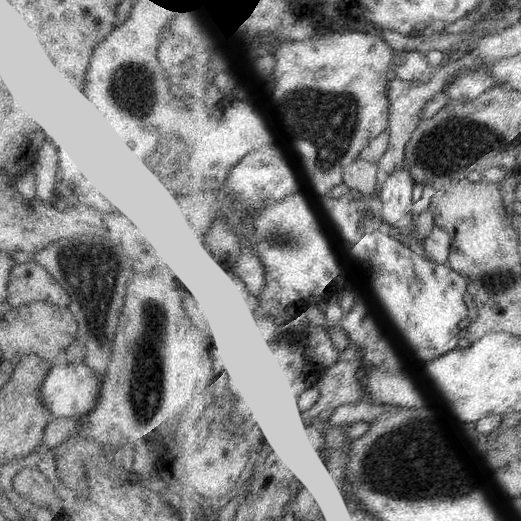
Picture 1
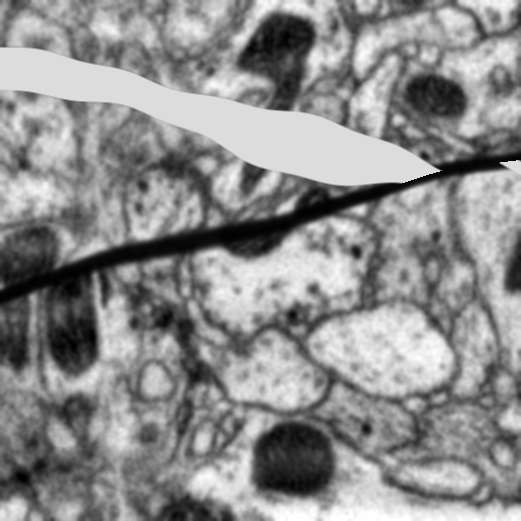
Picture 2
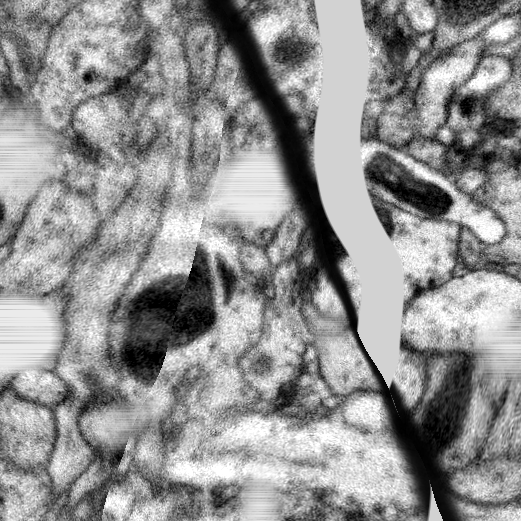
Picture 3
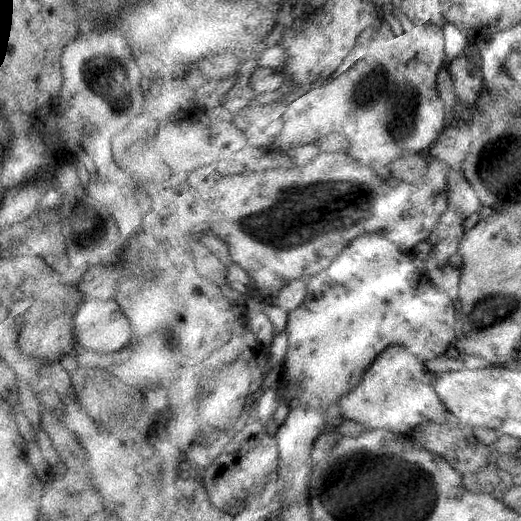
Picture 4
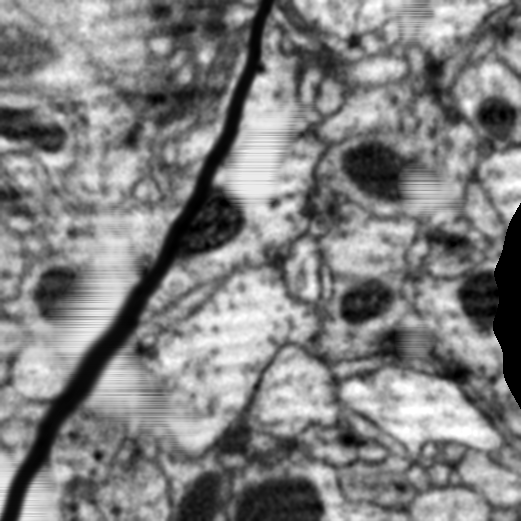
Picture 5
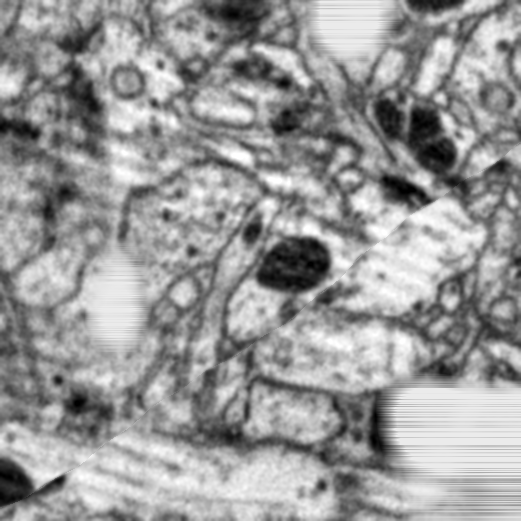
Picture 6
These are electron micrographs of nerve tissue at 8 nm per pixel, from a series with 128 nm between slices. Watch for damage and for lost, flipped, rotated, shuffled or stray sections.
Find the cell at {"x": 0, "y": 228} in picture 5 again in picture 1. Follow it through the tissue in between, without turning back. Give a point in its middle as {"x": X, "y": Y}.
{"x": 30, "y": 282}

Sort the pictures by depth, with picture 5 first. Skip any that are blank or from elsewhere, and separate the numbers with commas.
5, 4, 1, 2, 3, 6

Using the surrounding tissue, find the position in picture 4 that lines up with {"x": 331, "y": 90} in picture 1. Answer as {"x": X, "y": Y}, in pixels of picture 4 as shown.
{"x": 400, "y": 74}

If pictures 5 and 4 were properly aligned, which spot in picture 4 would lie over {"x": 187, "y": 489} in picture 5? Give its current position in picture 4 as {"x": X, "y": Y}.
{"x": 293, "y": 466}

